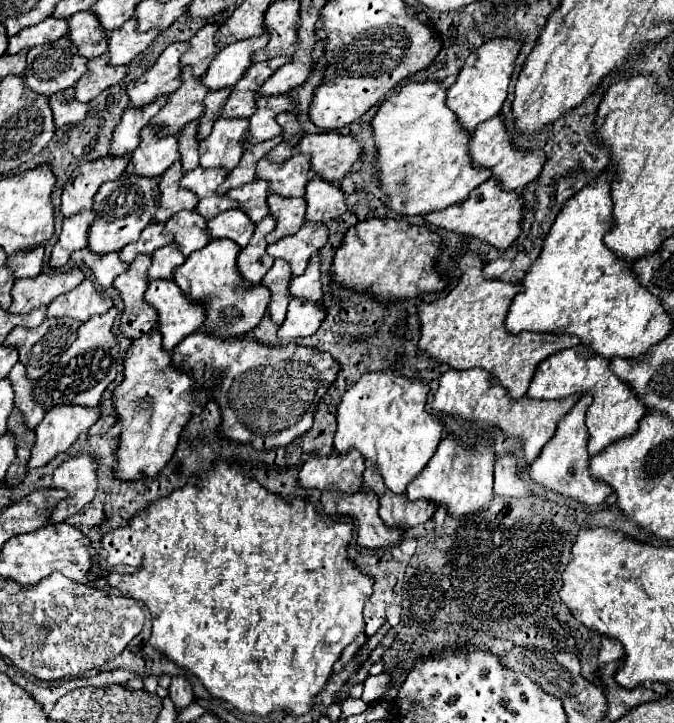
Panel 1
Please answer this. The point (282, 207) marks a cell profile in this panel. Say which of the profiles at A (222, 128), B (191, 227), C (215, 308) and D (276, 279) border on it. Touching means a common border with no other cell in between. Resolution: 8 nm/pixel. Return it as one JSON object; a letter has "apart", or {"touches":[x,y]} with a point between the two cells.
{"A":"apart","B":"apart","C":"apart","D":"apart"}

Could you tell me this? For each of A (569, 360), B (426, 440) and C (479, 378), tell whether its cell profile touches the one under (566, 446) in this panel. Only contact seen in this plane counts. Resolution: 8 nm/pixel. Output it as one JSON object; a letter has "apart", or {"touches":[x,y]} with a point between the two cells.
{"A":{"touches":[585,421]},"B":"apart","C":{"touches":[555,429]}}

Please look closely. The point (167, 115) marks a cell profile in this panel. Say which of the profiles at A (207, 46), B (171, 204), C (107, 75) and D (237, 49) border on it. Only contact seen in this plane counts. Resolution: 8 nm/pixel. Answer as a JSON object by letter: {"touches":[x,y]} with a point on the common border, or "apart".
{"A":{"touches":[192,70]},"B":"apart","C":"apart","D":{"touches":[204,84]}}

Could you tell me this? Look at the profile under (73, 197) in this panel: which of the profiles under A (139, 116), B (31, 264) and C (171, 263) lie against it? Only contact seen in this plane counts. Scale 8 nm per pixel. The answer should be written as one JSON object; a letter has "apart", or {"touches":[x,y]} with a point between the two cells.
{"A":{"touches":[119,155]},"B":"apart","C":"apart"}

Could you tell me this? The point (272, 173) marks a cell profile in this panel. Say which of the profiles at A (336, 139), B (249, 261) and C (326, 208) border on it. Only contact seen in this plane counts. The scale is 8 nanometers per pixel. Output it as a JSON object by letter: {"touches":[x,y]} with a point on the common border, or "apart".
{"A":{"touches":[309,159]},"B":"apart","C":{"touches":[306,184]}}

